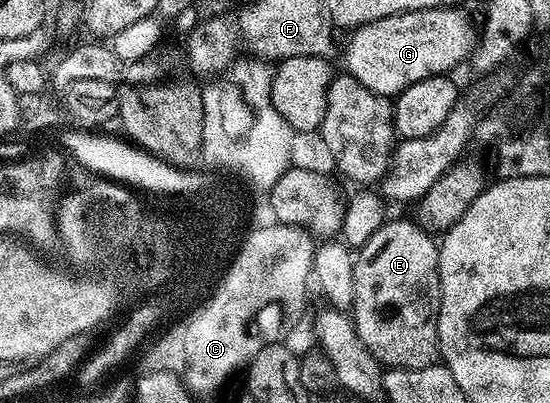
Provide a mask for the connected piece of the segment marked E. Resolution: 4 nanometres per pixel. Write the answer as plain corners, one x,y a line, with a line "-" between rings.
387,219
386,223
380,226
380,230
376,230
376,234
372,234
372,238
368,238
368,242
364,242
364,246
357,249
354,258
354,285
356,286
356,294
352,305
352,319
360,334
360,342
364,342
364,346
368,346
368,350
372,350
372,354
379,364
391,368
420,369
427,368
429,364
439,363
438,315
440,314
442,291
440,290
440,270
438,269
438,244
420,225
413,224
410,220

